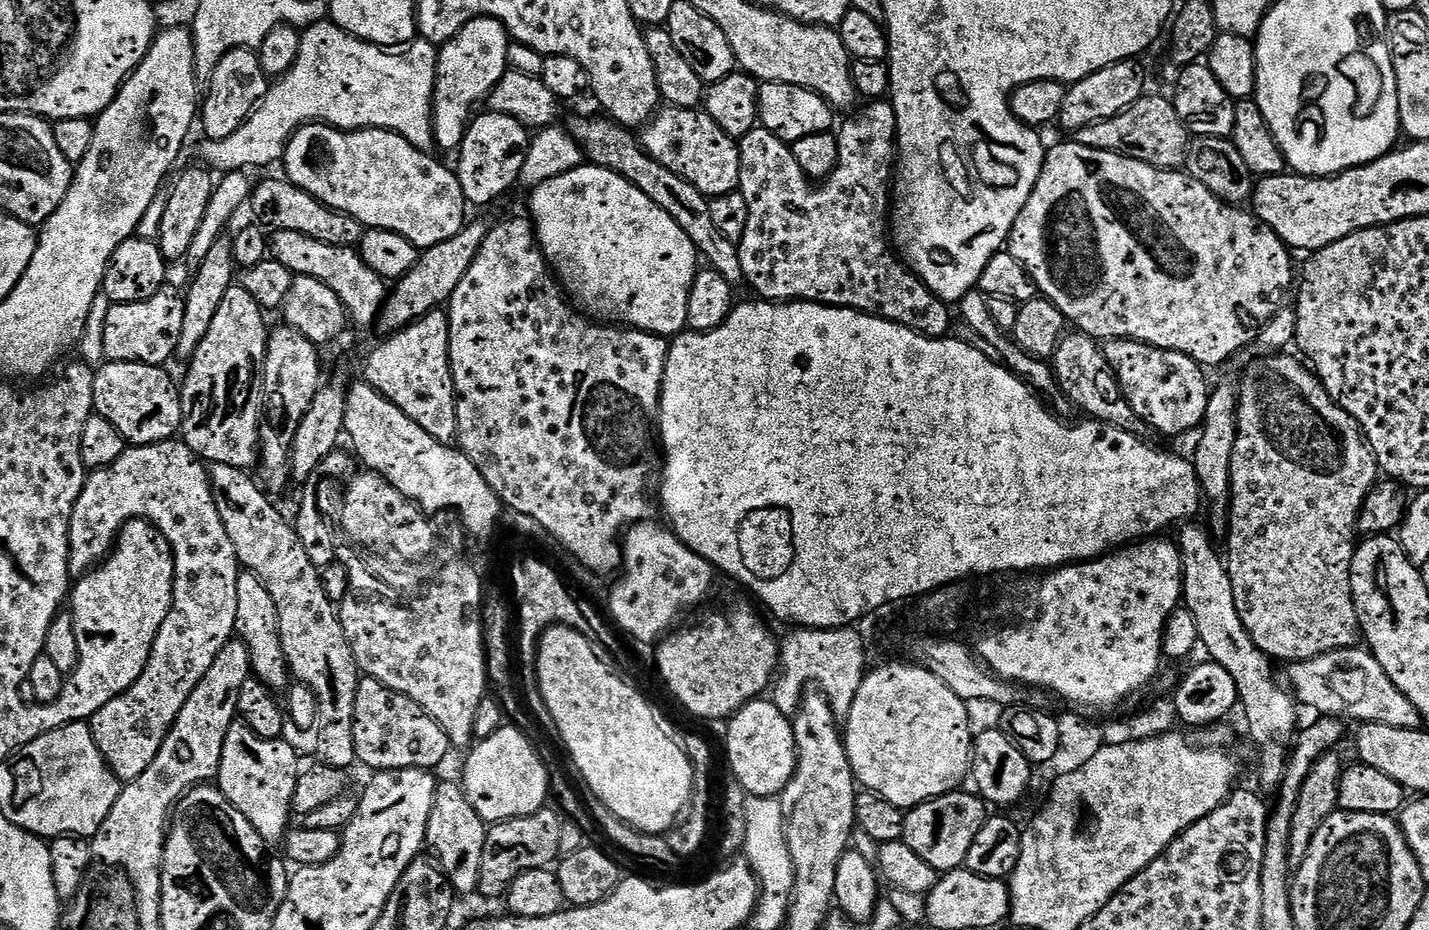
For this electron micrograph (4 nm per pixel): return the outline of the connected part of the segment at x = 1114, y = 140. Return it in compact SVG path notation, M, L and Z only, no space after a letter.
M1152 94L1144 95L1122 114L1114 118L1106 118L1094 126L1086 126L1074 134L1075 143L1082 146L1117 152L1138 162L1146 162L1155 168L1169 170L1184 168L1189 139L1190 133L1185 128L1182 118L1178 118L1175 103L1169 97L1167 100L1164 96L1152 96Z

